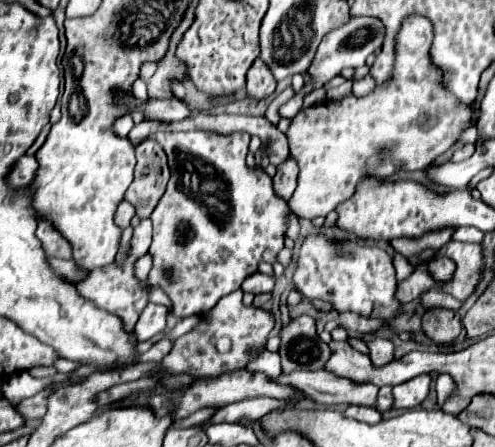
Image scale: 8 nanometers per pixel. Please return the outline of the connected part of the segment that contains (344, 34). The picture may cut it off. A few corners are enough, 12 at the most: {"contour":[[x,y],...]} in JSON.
{"contour":[[351,18],[319,44],[311,80],[279,108],[293,118],[303,98],[343,68],[359,68],[383,44],[383,24]]}

